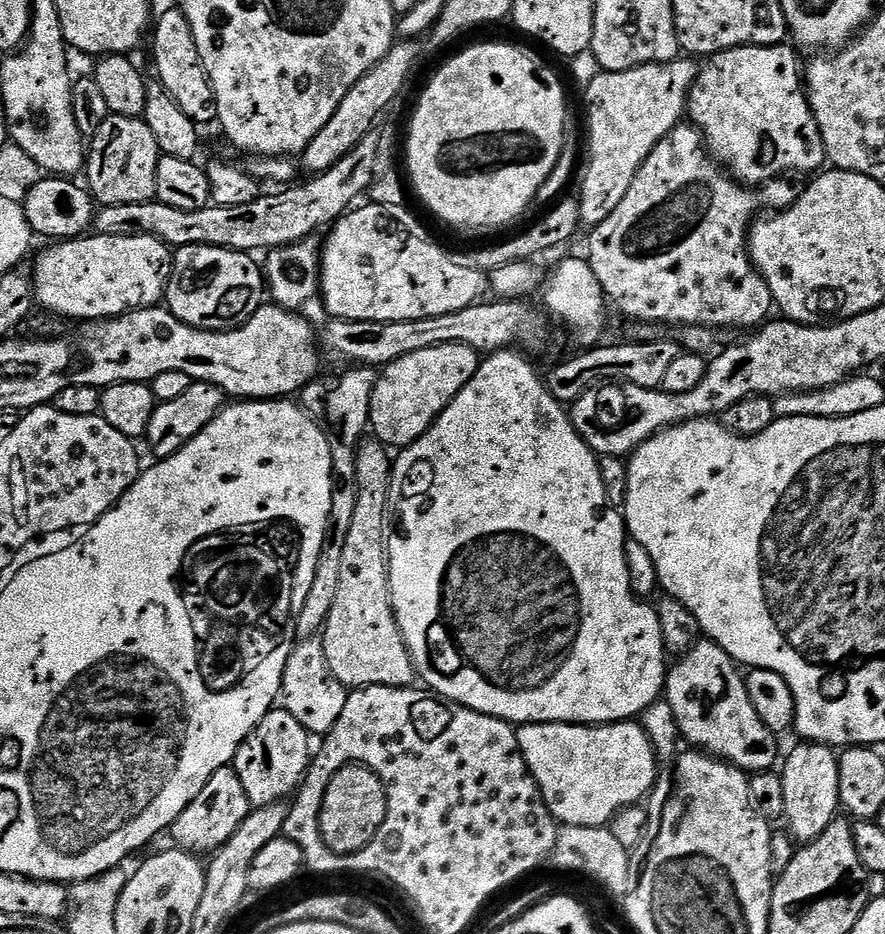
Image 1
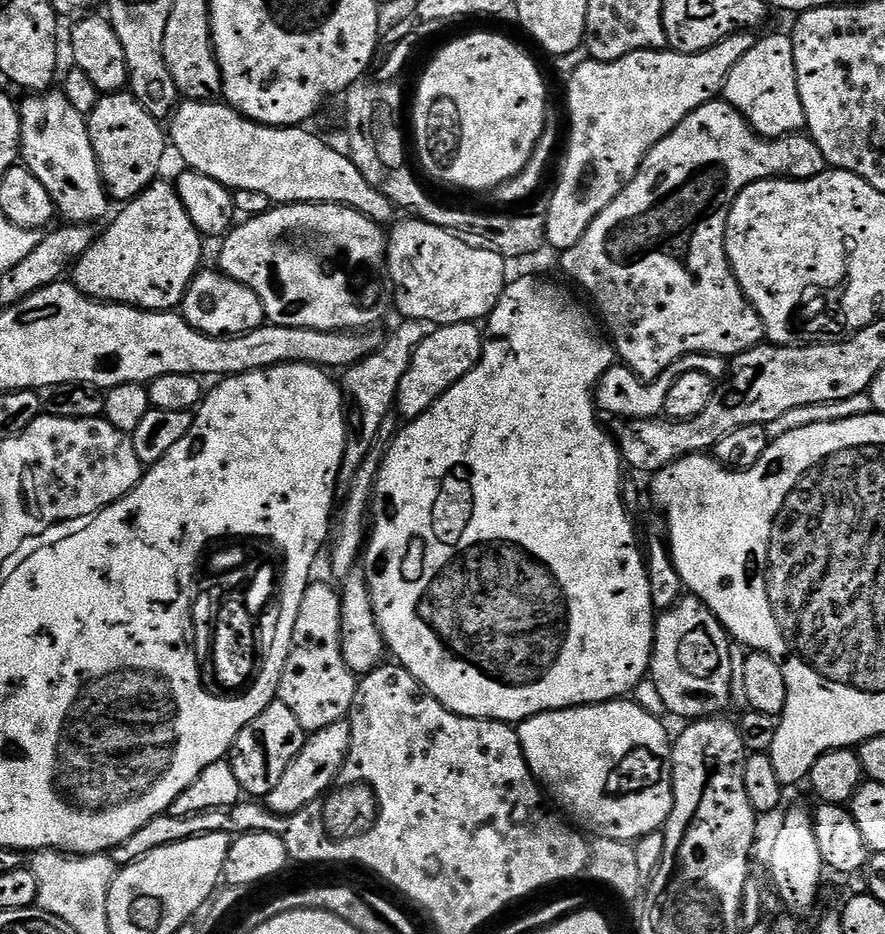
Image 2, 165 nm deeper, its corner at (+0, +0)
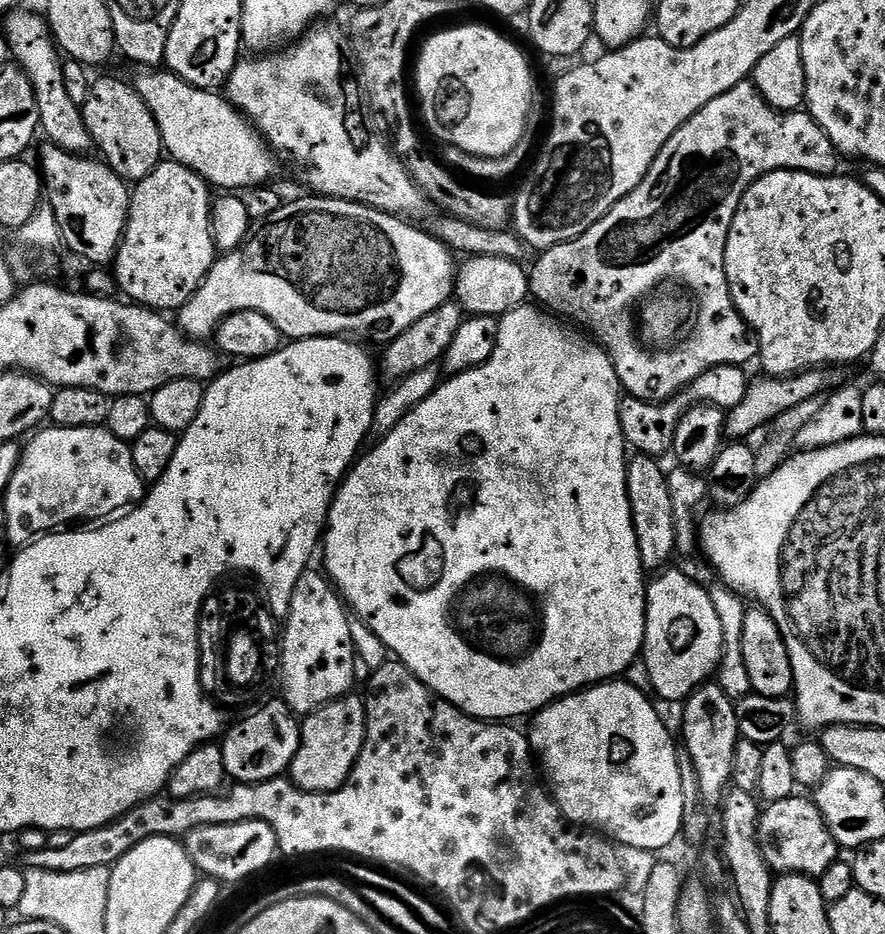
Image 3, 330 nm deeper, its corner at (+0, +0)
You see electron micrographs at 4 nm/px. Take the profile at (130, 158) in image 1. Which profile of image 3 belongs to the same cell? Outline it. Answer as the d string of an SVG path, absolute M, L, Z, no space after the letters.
M104 76L101 80L93 79L92 89L86 102L82 105L82 111L86 130L92 135L93 145L98 149L98 152L100 148L101 154L99 153L99 155L102 157L103 163L117 172L125 182L145 180L162 162L165 151L158 130L158 122L154 118L154 114L150 114L146 102L138 95L135 87L129 81L127 84L126 81L115 80L112 76Z

